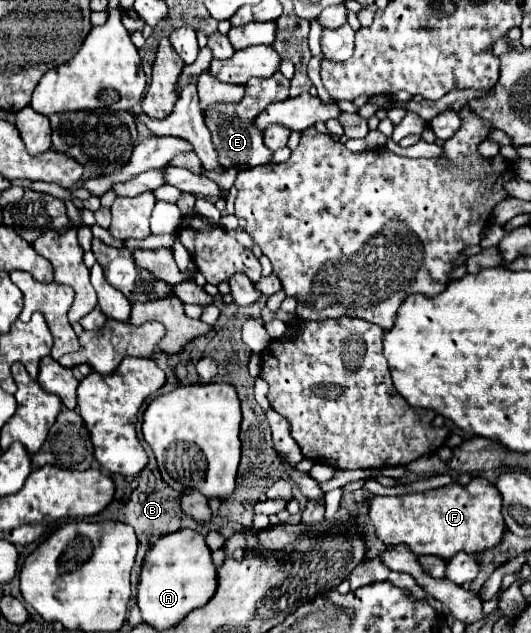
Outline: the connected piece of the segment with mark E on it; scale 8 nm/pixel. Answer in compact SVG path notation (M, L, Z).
M273 74L273 78L251 78L247 82L247 92L241 102L237 104L213 104L203 112L205 124L211 132L213 146L219 154L219 164L227 168L253 168L253 166L265 166L273 158L273 150L269 150L263 144L263 132L255 126L255 118L273 102L289 98L289 86L291 82L281 74Z

